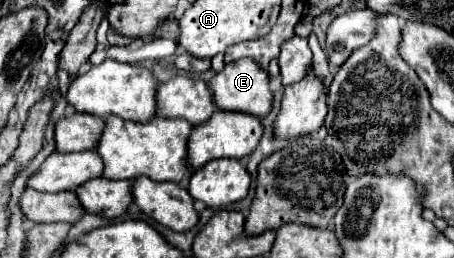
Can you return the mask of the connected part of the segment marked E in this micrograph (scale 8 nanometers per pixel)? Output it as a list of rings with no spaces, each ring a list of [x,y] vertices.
[[[246,57],[240,61],[226,63],[224,69],[208,81],[208,87],[212,89],[214,105],[220,111],[236,111],[236,113],[248,113],[254,117],[264,117],[272,109],[272,91],[268,85],[268,73],[262,71],[254,61]]]

